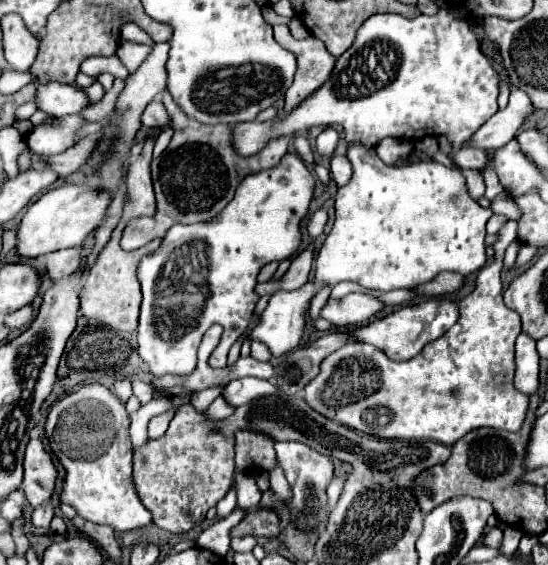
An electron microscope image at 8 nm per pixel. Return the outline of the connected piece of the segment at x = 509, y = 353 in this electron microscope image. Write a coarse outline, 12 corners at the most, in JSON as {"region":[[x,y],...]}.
{"region":[[509,220],[459,320],[393,362],[349,342],[303,388],[315,412],[453,446],[519,430]]}

